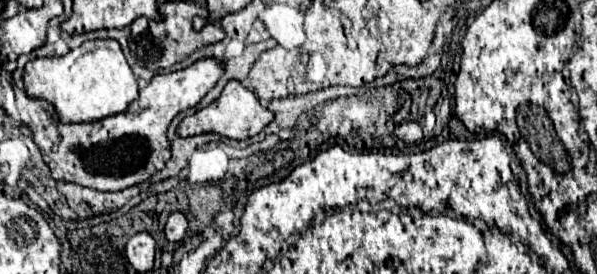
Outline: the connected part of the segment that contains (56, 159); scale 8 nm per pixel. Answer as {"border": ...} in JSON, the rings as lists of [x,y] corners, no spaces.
{"border":[[[201,58],[177,72],[155,74],[125,112],[95,122],[63,124],[55,108],[45,100],[29,100],[27,108],[19,112],[19,118],[33,132],[33,142],[39,146],[43,162],[51,170],[51,178],[99,192],[117,192],[147,182],[165,166],[171,158],[167,126],[181,110],[197,106],[221,74],[223,64],[215,58]]]}

